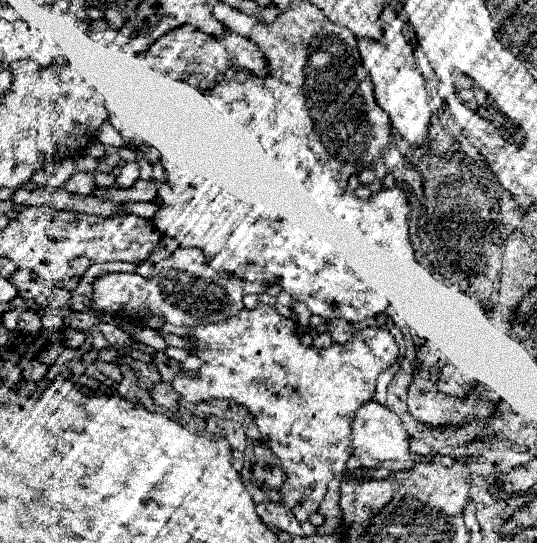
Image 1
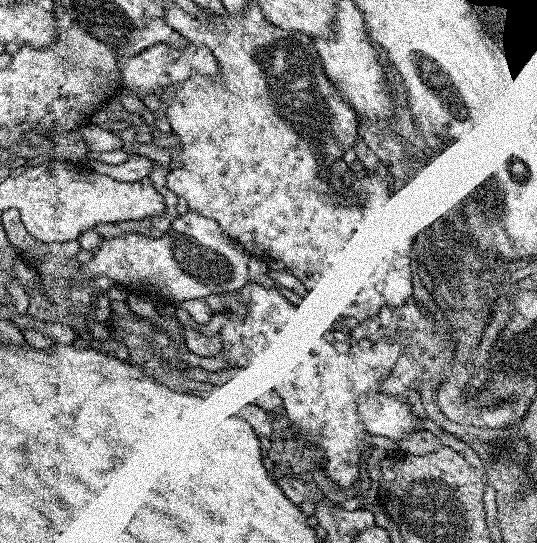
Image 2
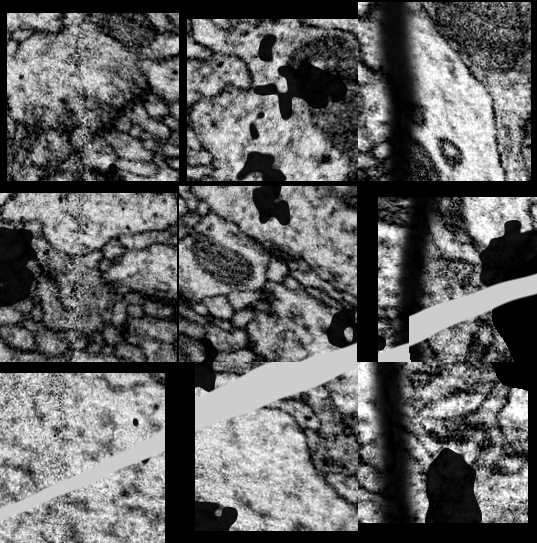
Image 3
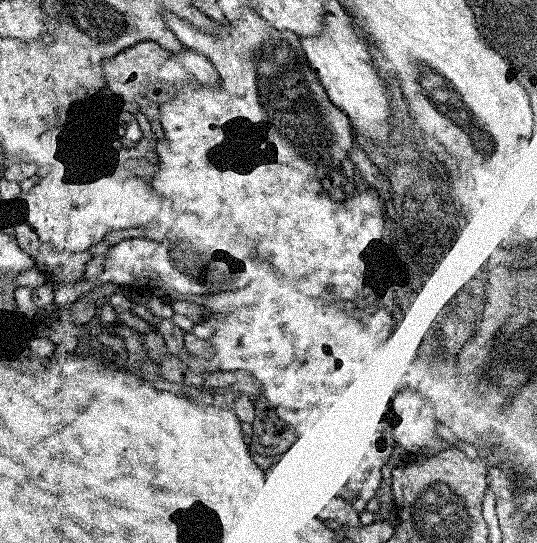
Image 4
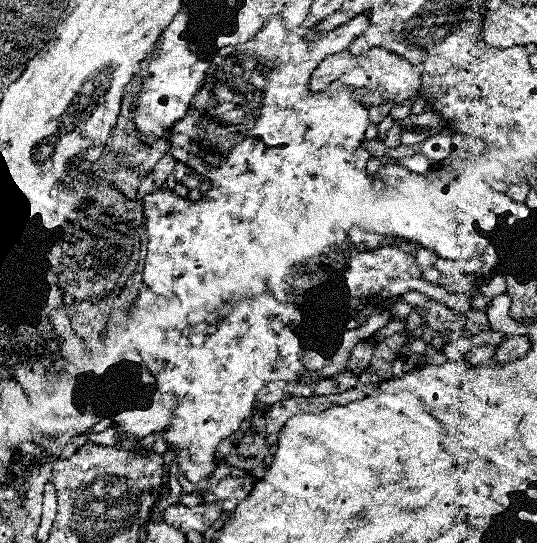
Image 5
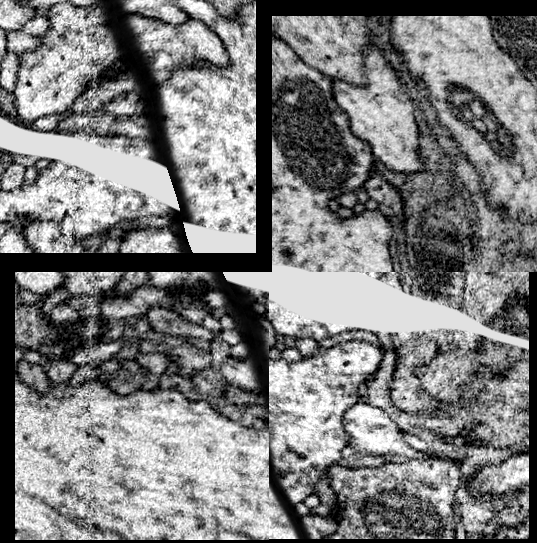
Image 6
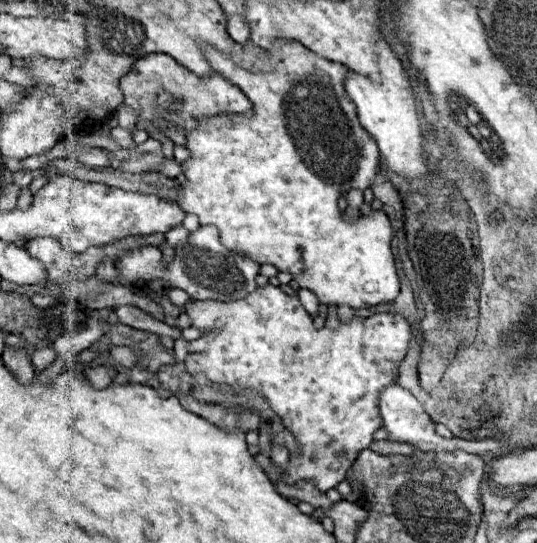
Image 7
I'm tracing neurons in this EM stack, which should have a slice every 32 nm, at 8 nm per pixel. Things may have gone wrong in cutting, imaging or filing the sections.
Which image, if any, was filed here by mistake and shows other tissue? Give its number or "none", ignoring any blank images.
none

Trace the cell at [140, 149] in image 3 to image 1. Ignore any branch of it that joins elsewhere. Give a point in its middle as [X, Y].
[83, 184]

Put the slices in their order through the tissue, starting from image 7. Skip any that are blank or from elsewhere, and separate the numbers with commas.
7, 6, 1, 4, 5, 2, 3

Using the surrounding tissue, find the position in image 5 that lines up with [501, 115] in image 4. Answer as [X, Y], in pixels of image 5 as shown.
[29, 120]

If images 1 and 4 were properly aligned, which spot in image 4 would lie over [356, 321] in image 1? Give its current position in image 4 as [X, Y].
[352, 302]

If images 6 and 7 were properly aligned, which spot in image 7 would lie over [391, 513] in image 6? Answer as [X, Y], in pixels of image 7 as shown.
[418, 501]

